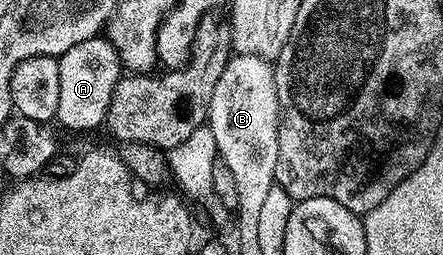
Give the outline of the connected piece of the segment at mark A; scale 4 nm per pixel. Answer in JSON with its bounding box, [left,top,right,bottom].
[56,35,123,132]

